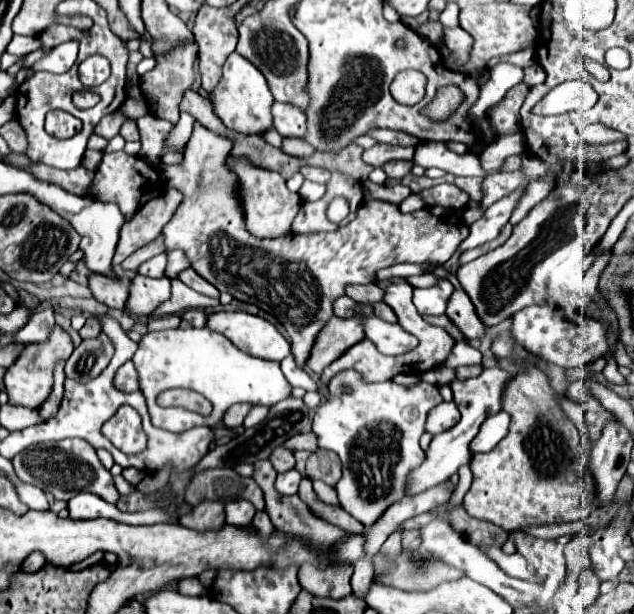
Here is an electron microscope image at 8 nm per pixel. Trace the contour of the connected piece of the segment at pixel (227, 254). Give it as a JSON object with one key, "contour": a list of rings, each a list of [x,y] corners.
{"contour":[[[196,121],[184,151],[184,163],[158,167],[166,187],[178,187],[184,193],[184,201],[162,231],[166,251],[142,263],[138,273],[162,277],[168,251],[182,249],[192,269],[218,291],[228,291],[234,299],[254,303],[272,313],[288,331],[292,355],[302,369],[316,335],[332,317],[334,299],[346,293],[346,285],[372,283],[378,269],[396,263],[442,265],[468,237],[470,229],[452,209],[424,207],[414,213],[402,213],[394,203],[370,199],[360,205],[354,221],[332,233],[258,239],[244,231],[244,213],[236,199],[238,181],[224,165],[230,151],[232,141],[226,135],[214,133]]]}

